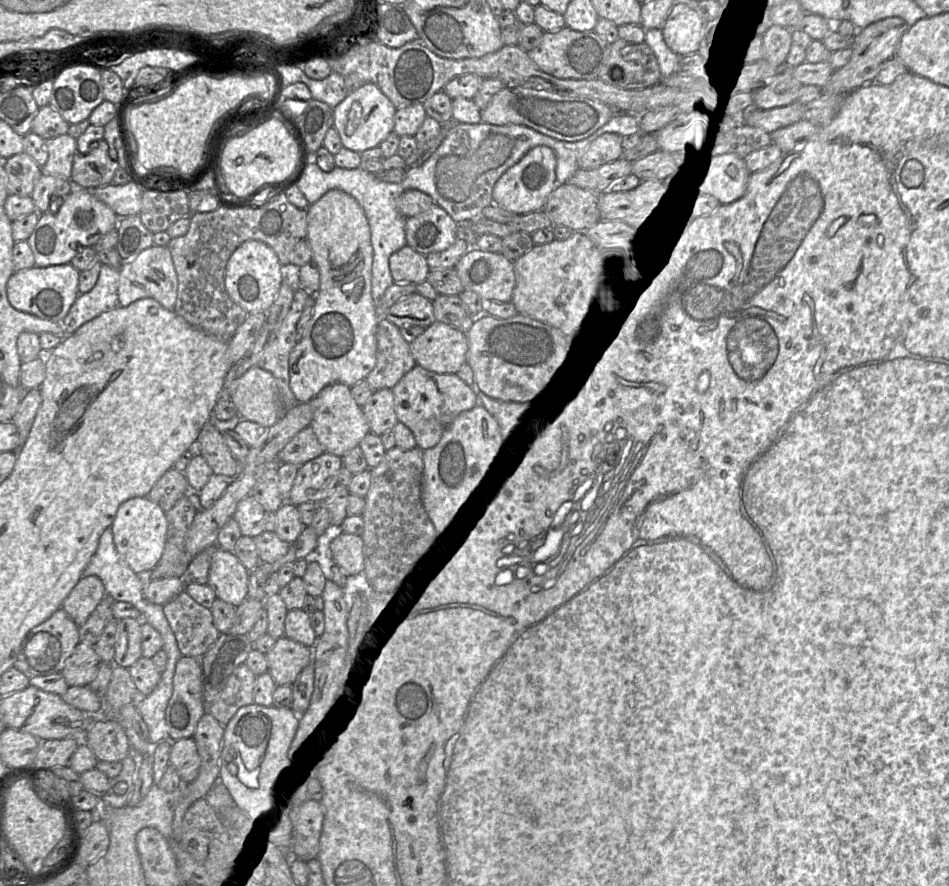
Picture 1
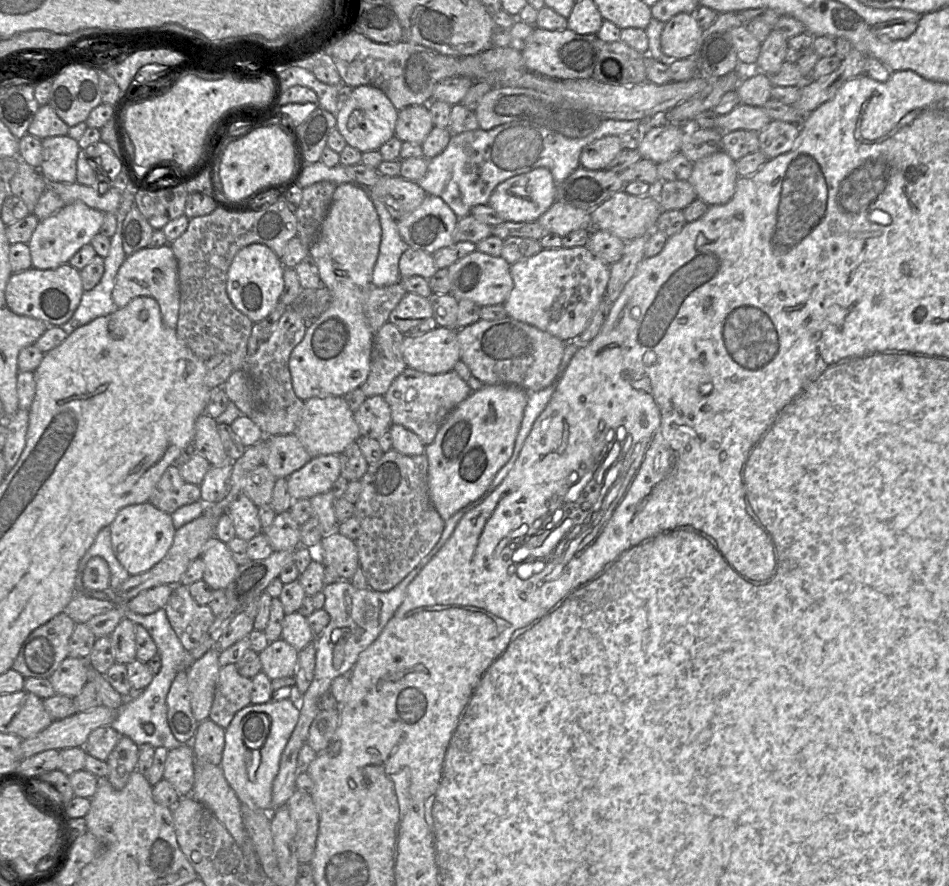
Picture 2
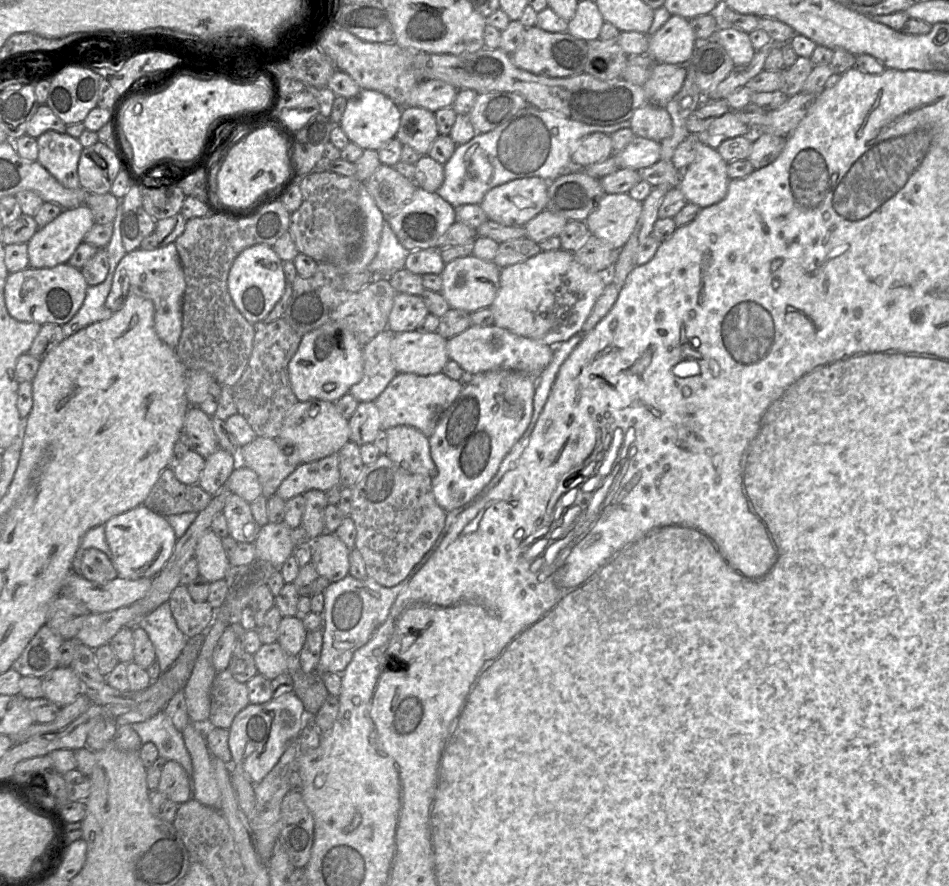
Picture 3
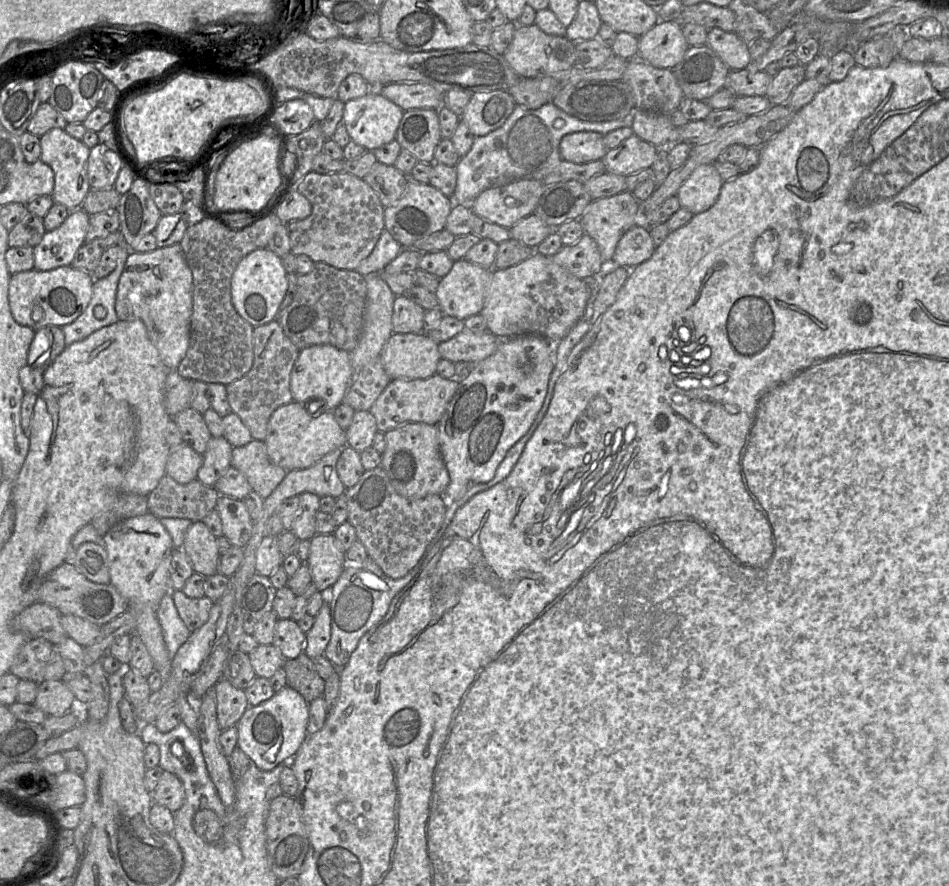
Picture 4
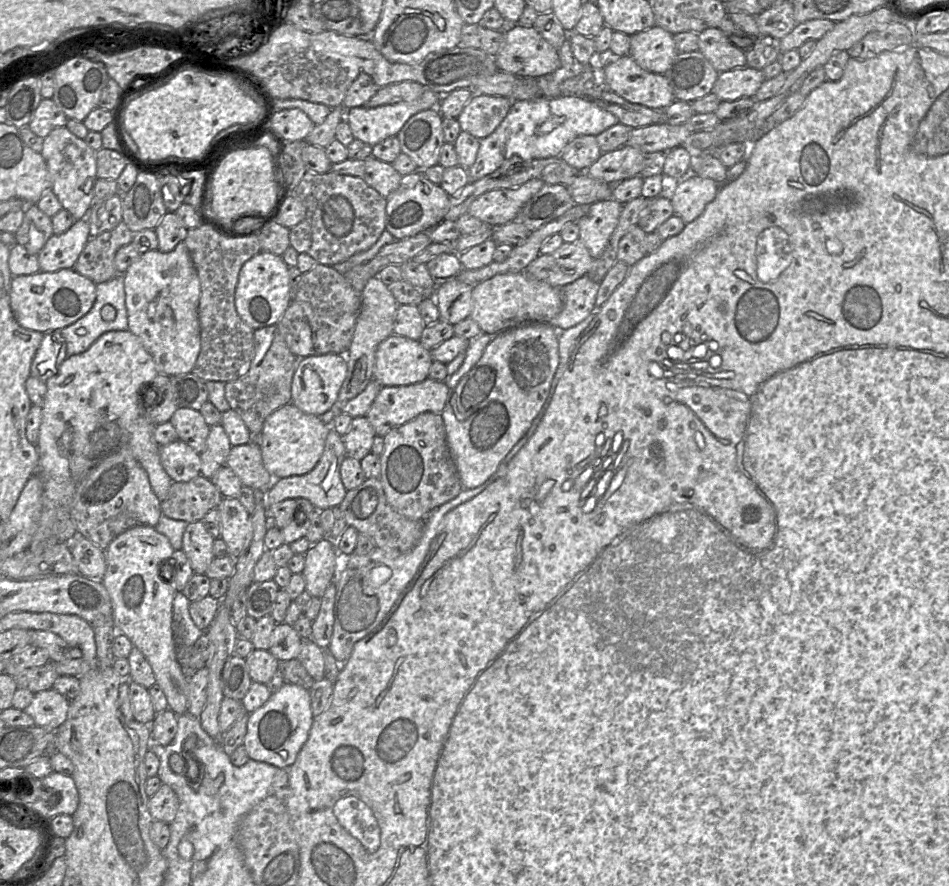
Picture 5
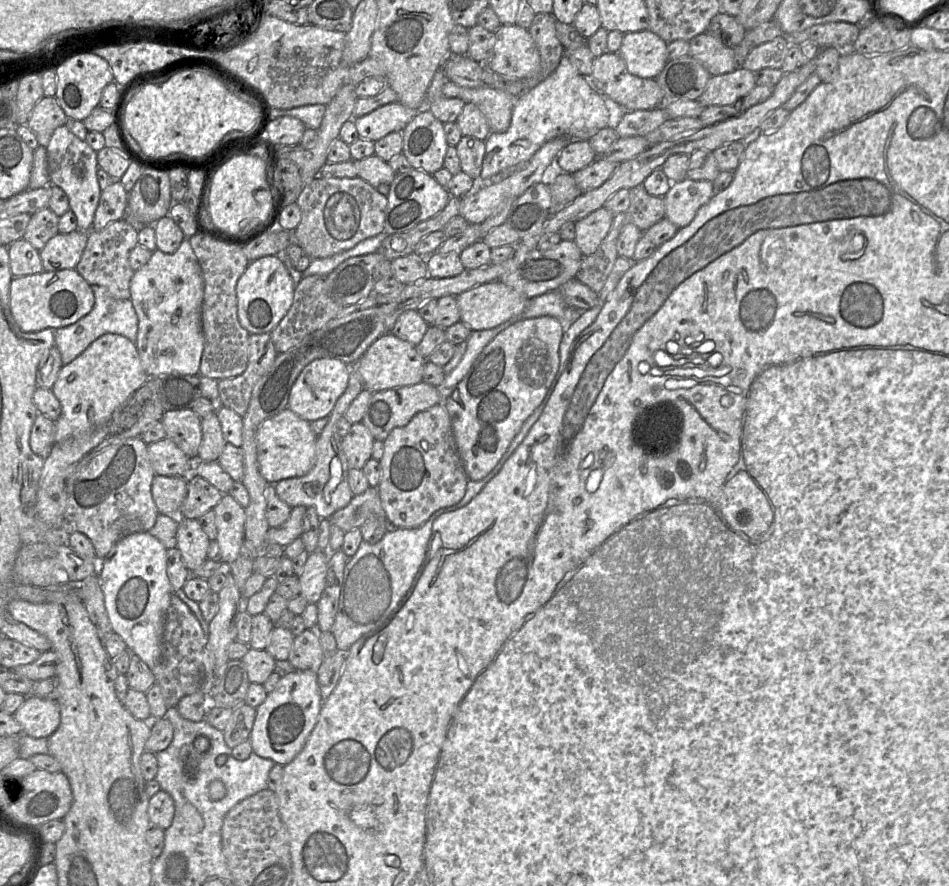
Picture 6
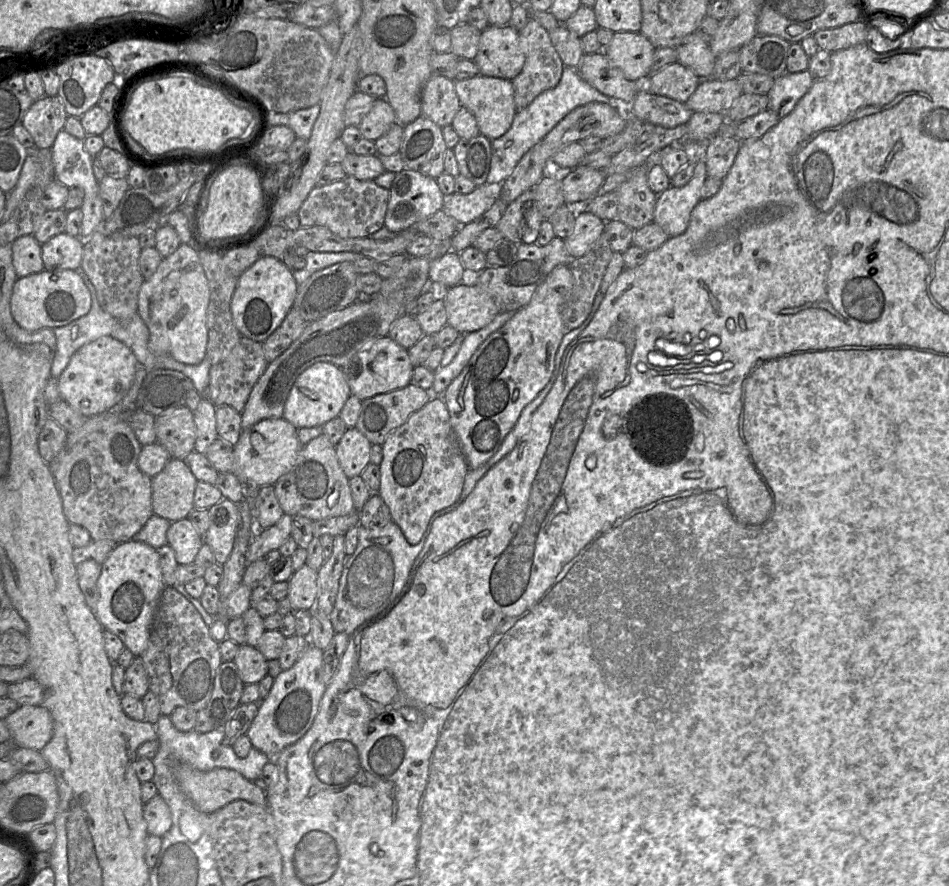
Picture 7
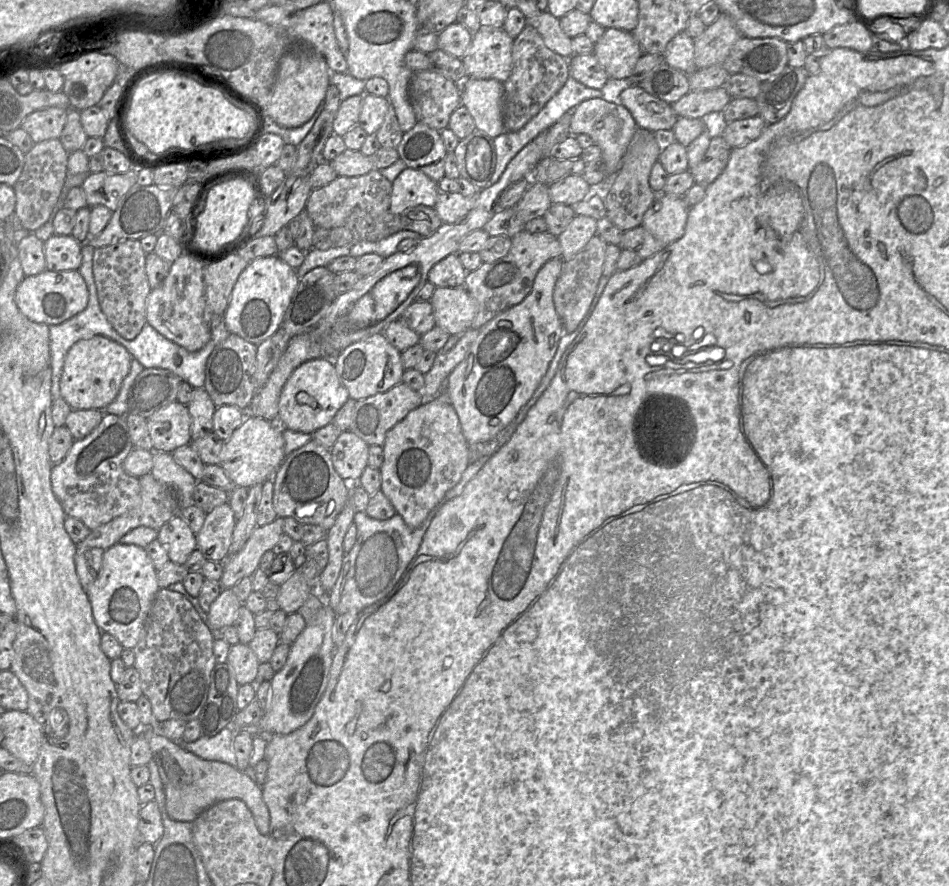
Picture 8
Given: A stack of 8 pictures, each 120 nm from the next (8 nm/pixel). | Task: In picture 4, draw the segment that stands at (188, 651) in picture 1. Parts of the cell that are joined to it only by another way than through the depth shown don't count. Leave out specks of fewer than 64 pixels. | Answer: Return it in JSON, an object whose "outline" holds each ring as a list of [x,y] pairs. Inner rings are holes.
{"outline":[[[182,590],[172,593],[174,605],[190,632],[199,629],[207,620],[214,602],[208,597],[189,598]]]}

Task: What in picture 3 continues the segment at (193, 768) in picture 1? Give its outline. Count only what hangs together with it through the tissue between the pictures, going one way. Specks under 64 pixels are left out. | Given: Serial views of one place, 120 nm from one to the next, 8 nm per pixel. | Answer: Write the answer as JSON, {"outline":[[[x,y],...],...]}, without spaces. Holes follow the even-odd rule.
{"outline":[[[176,761],[165,763],[157,790],[176,804],[182,804],[192,798],[192,779]]]}

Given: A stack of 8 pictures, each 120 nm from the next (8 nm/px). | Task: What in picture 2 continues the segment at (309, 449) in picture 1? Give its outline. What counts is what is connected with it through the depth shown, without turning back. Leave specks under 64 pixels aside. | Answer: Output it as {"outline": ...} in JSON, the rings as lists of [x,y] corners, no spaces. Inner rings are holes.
{"outline":[[[295,433],[265,438],[268,445],[265,465],[275,478],[287,478],[312,458]]]}

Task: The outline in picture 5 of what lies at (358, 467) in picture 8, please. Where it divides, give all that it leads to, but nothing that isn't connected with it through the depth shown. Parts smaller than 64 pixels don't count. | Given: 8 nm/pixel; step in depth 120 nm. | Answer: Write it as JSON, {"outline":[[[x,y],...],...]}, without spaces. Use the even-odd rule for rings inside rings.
{"outline":[[[366,416],[352,419],[349,431],[343,436],[346,454],[361,462],[372,452],[376,433]]]}

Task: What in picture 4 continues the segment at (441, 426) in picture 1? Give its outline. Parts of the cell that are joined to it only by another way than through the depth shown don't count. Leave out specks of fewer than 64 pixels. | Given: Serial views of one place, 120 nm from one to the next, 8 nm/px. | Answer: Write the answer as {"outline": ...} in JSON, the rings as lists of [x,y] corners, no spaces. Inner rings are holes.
{"outline":[[[438,374],[427,379],[391,380],[369,411],[376,419],[378,431],[383,433],[409,423],[437,425],[455,395],[458,383],[455,378],[446,379]]]}

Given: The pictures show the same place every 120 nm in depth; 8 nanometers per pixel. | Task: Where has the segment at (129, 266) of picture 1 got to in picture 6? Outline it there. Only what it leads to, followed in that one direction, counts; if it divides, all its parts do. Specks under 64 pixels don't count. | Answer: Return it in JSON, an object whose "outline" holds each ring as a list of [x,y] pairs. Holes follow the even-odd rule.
{"outline":[[[189,238],[172,254],[154,250],[150,260],[134,272],[130,300],[138,318],[136,348],[148,377],[168,373],[199,374],[204,345],[203,297],[202,269]]]}

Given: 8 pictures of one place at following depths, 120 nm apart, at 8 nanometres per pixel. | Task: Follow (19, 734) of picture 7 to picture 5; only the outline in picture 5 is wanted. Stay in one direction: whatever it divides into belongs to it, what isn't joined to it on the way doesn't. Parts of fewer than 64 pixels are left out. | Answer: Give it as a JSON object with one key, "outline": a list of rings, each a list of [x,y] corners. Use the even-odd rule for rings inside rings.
{"outline":[[[49,689],[36,693],[24,711],[33,718],[36,726],[56,730],[65,722],[69,704],[64,696]]]}

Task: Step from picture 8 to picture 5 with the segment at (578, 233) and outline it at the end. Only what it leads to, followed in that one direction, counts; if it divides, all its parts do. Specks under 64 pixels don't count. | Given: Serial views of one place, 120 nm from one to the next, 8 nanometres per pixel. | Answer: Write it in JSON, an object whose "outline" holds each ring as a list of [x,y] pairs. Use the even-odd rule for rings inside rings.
{"outline":[[[612,197],[592,203],[578,221],[579,240],[593,259],[601,256],[614,232],[623,204]]]}

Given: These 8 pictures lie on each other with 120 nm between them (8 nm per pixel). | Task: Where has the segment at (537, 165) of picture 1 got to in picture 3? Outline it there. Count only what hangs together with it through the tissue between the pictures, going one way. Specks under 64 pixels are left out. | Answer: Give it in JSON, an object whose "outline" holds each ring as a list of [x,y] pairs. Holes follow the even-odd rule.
{"outline":[[[540,177],[514,179],[490,189],[480,203],[488,220],[524,226],[547,204],[549,182]]]}

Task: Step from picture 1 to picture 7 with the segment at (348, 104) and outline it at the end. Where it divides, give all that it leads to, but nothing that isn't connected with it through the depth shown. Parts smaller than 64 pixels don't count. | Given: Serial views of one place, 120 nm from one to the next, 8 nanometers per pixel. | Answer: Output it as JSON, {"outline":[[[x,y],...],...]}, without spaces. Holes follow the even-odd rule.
{"outline":[[[484,75],[455,80],[455,91],[462,107],[467,108],[475,116],[480,134],[496,139],[504,135],[512,126],[516,115],[516,105],[514,101],[514,86],[511,80]],[[377,98],[358,128],[363,138],[375,142],[378,138],[386,134],[396,122],[394,109],[386,98]]]}

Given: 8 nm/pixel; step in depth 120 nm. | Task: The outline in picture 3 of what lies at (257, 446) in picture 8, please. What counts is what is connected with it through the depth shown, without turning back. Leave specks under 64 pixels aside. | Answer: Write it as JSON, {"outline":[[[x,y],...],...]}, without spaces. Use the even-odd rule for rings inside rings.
{"outline":[[[298,401],[287,413],[277,440],[283,448],[293,447],[299,457],[299,464],[317,461],[338,453],[346,443],[351,441],[349,420],[339,413],[334,402]]]}

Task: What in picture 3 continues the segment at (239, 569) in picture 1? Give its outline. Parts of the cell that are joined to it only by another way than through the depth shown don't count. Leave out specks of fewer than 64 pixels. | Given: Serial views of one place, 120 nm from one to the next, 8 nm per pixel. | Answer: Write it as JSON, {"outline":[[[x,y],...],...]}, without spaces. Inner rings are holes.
{"outline":[[[207,530],[199,539],[194,558],[199,575],[209,583],[225,579],[231,572],[232,566],[223,549],[221,538],[212,530]]]}

